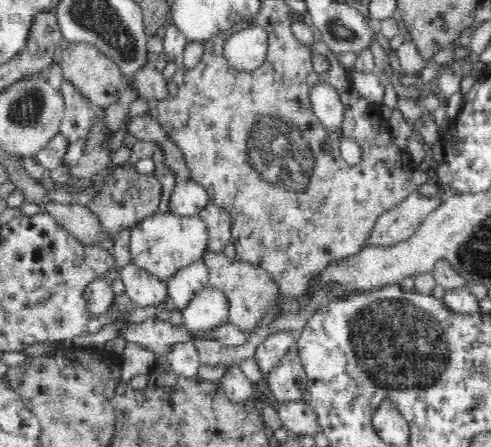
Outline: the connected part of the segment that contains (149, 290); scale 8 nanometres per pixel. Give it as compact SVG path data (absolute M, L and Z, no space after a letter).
M132 260L116 270L124 285L124 293L135 306L152 305L156 307L158 302L165 300L168 295L166 282Z

